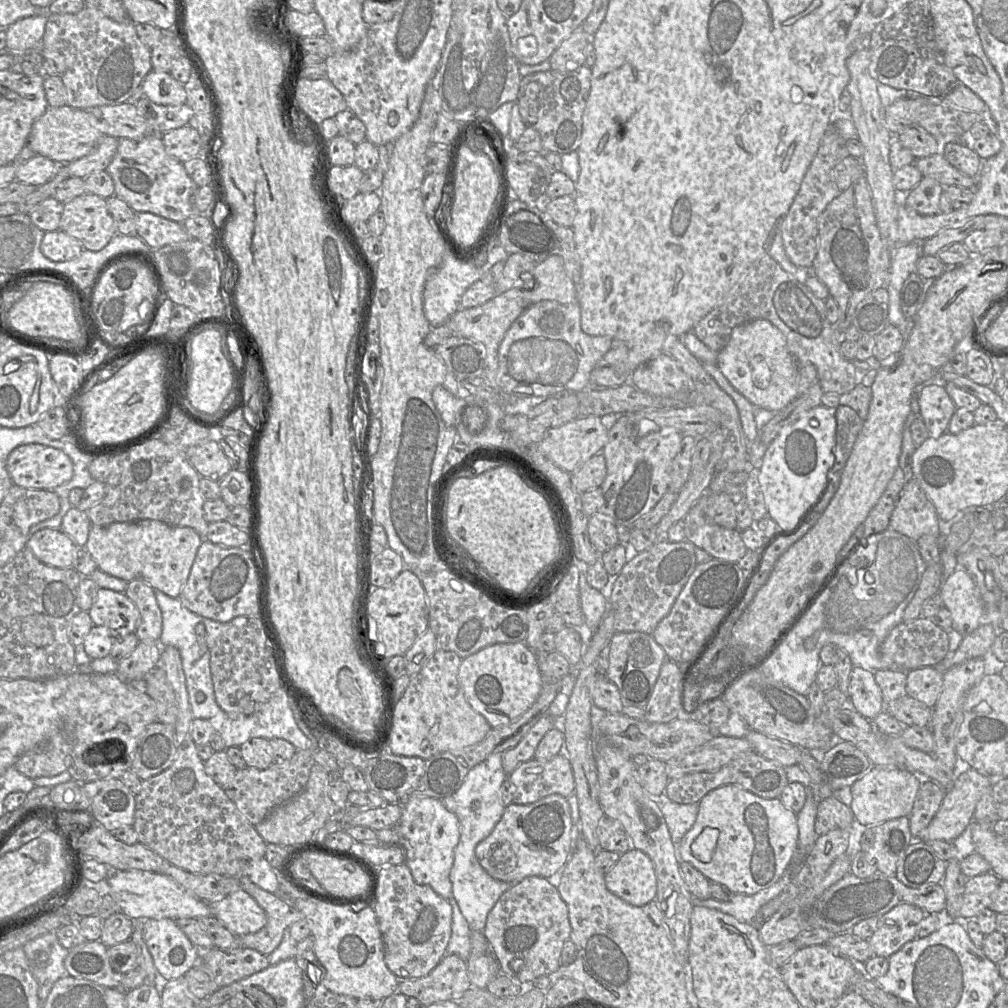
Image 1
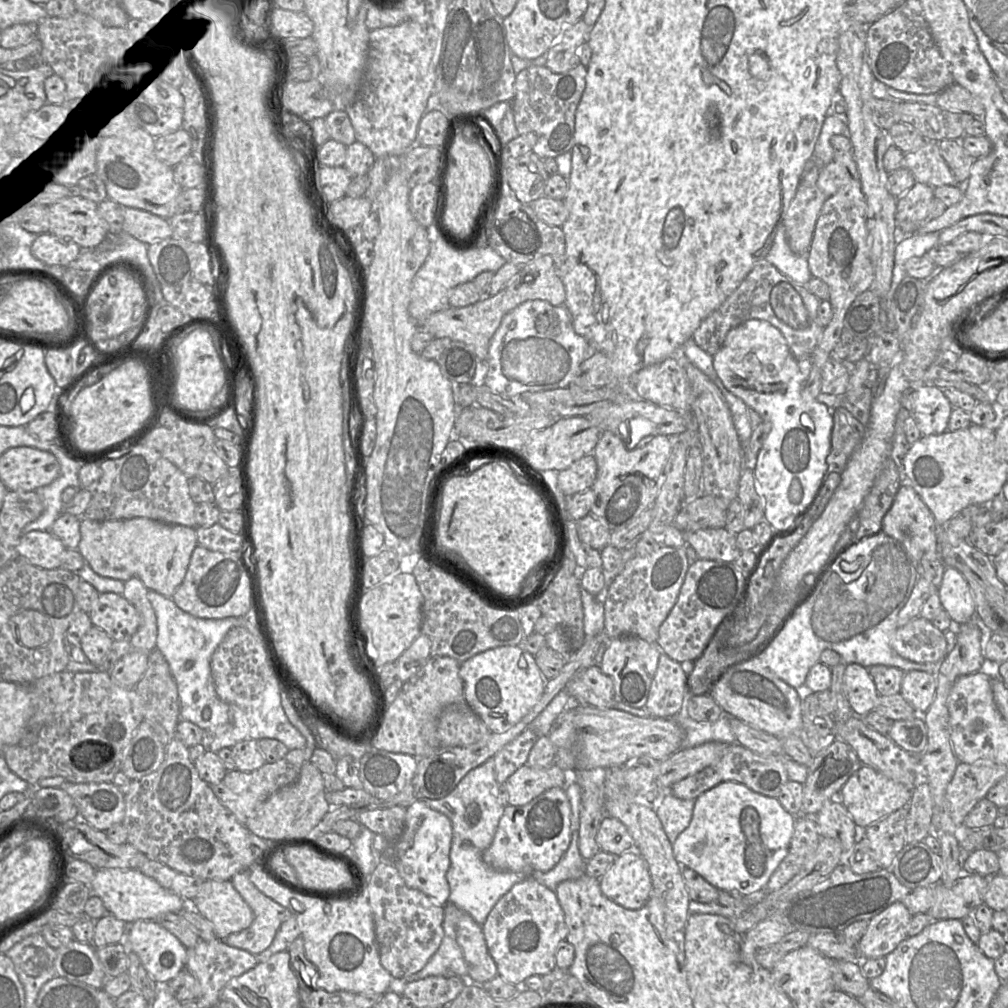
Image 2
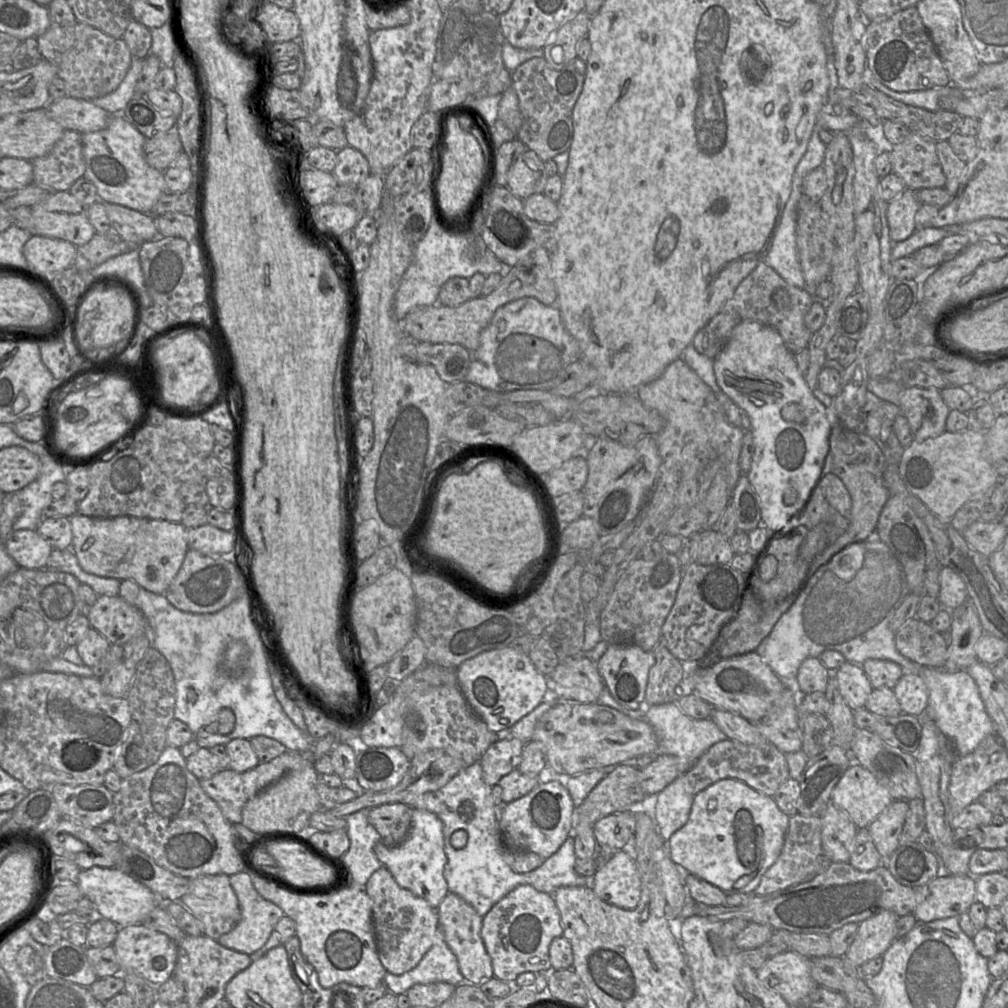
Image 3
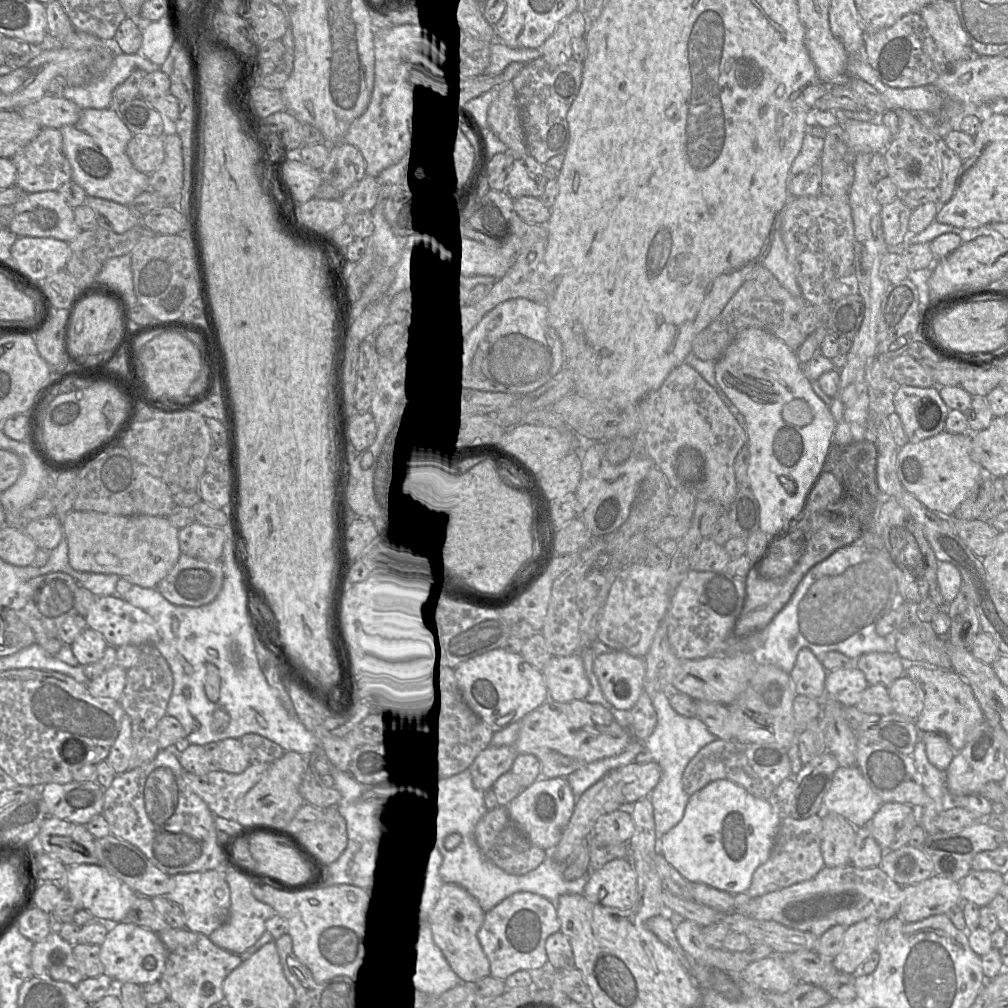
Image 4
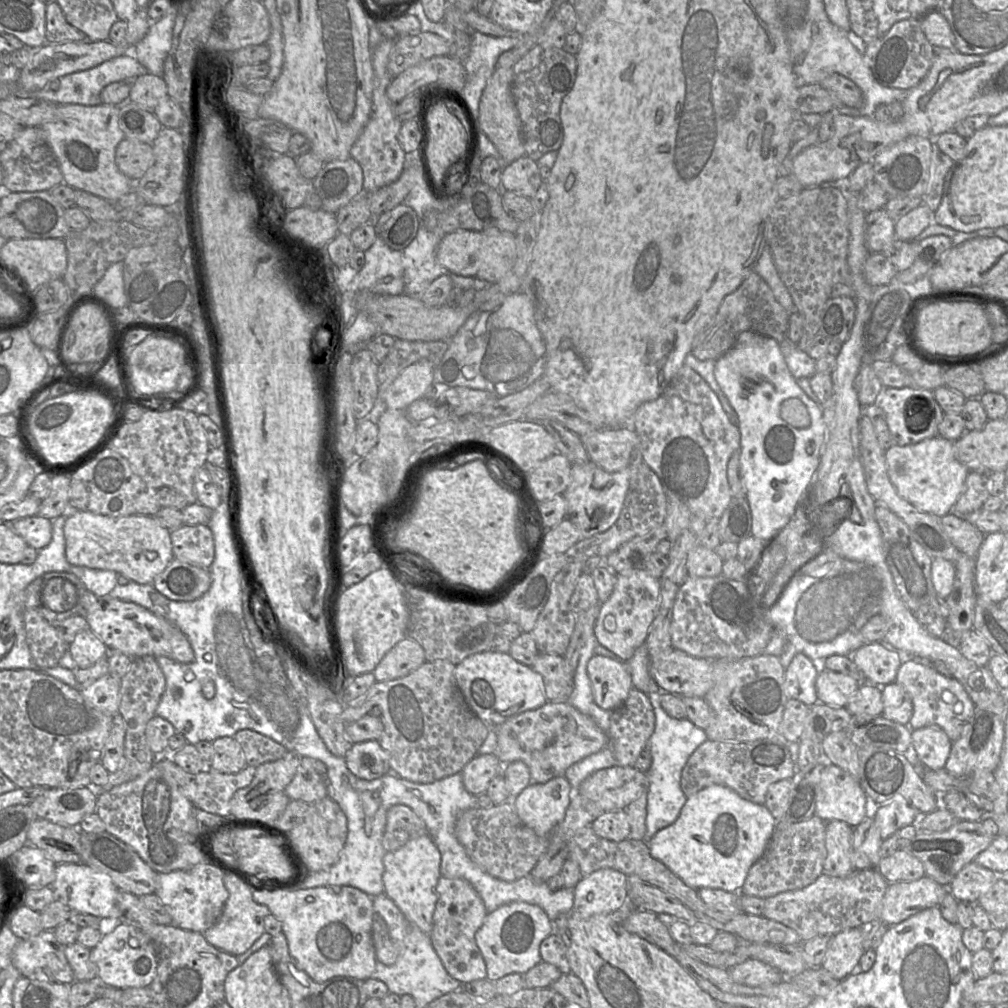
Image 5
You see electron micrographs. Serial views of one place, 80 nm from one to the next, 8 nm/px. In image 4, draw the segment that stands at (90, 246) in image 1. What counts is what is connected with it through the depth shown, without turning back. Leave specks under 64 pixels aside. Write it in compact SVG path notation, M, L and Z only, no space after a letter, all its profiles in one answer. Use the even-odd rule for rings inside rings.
M57 191L27 193L13 205L14 217L8 225L18 237L44 237L70 242L81 233L74 211Z

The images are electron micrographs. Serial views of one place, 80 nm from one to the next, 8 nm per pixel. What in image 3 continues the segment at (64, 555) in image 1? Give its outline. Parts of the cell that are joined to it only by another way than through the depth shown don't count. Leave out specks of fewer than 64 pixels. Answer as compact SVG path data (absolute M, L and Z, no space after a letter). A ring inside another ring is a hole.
M36 529L13 530L4 547L19 567L44 569L47 566L53 546Z

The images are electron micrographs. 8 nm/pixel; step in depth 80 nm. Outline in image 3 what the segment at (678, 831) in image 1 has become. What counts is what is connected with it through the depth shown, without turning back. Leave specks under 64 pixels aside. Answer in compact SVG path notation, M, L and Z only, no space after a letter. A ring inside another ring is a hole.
M684 774L658 793L655 821L664 841L686 824L693 801L694 795L686 792L684 787Z

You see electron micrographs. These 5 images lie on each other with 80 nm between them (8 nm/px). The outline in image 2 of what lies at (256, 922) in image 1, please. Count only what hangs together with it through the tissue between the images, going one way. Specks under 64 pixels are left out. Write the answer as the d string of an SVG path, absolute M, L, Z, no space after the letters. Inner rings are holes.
M204 880L189 906L211 922L219 940L247 929L254 920L251 908L230 880Z

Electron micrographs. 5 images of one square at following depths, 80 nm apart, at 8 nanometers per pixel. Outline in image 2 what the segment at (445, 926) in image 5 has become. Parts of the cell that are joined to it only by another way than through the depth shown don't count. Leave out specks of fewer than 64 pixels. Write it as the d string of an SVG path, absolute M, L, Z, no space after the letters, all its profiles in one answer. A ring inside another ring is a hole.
M461 910L456 922L456 941L467 964L467 978L471 983L483 985L498 975L497 965L479 925L468 913Z

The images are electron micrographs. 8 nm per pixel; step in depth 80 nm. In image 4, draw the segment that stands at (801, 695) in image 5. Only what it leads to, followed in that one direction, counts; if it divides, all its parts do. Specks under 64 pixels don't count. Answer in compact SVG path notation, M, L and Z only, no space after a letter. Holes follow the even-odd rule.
M803 648L799 651L789 675L795 685L797 695L823 700L826 696L827 673L819 658L811 650Z

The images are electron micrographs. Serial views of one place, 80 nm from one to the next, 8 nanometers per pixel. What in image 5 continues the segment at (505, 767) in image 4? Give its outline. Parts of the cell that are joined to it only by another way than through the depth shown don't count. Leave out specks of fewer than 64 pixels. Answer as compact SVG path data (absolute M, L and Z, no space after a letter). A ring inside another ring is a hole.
M494 753L475 756L461 771L465 789L474 796L485 793L490 781L502 775L504 766Z

